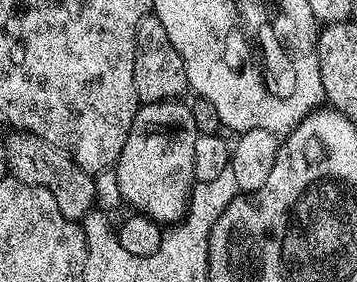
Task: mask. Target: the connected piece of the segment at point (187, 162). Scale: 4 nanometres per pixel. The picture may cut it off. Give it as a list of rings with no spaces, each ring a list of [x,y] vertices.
[[[164,100],[163,102],[155,102],[154,104],[141,104],[135,114],[135,122],[131,122],[131,134],[127,134],[127,142],[123,142],[123,150],[119,154],[115,165],[115,173],[117,172],[117,188],[121,191],[121,196],[130,204],[134,213],[146,216],[154,220],[156,224],[162,226],[172,226],[180,224],[185,219],[185,214],[189,210],[189,196],[193,192],[194,179],[193,171],[195,170],[195,138],[198,135],[195,126],[195,118],[191,118],[191,110],[188,103],[181,100]]]

